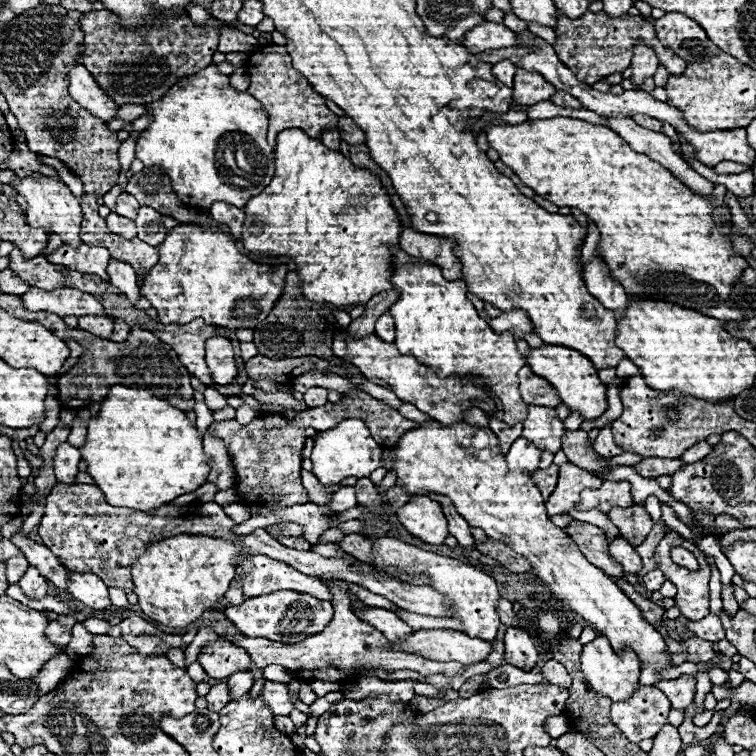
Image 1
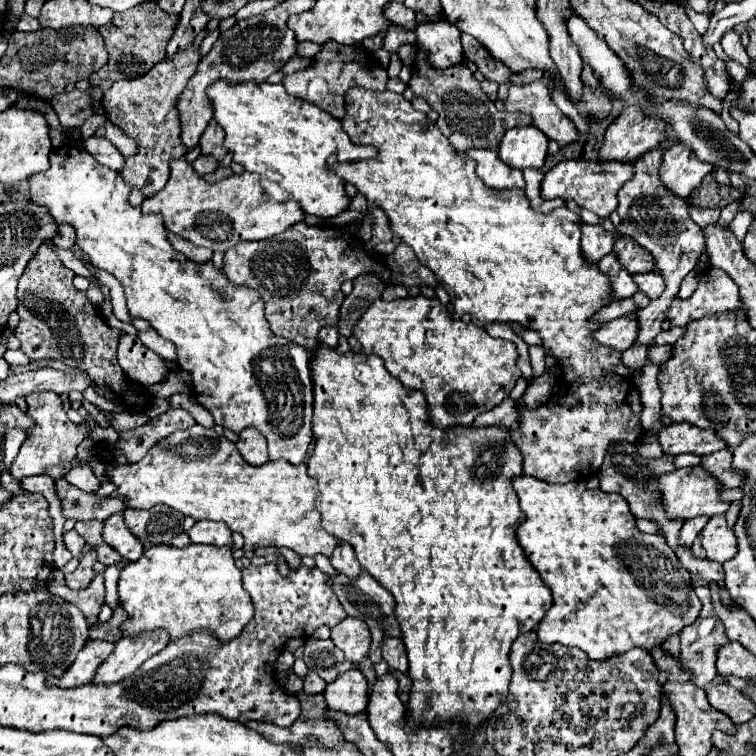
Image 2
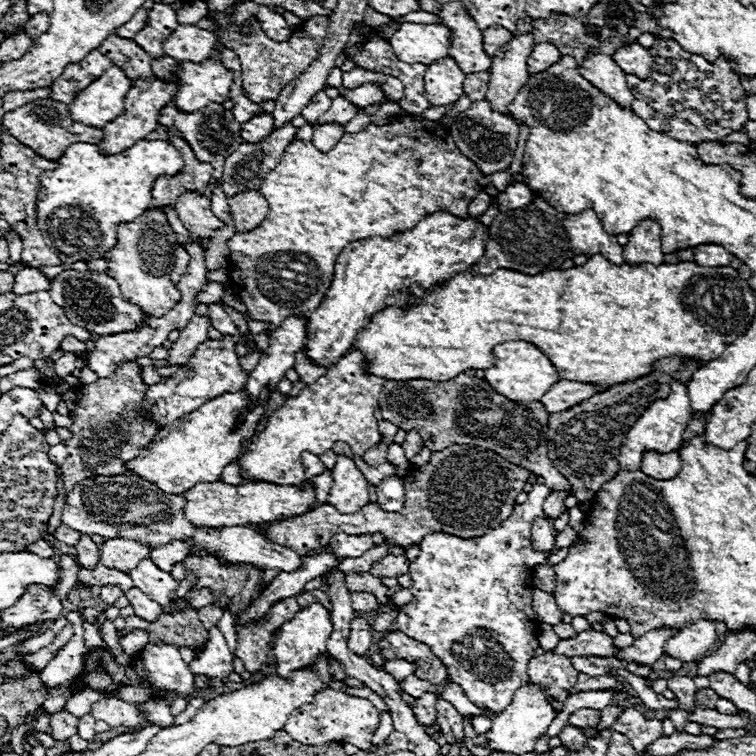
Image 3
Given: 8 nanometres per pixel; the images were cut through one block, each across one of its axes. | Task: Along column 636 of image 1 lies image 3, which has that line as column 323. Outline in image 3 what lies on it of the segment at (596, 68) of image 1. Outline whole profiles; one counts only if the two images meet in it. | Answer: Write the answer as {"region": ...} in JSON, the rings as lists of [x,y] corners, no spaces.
{"region":[[[228,8],[226,12],[208,12],[208,16],[216,18],[226,32],[216,32],[220,34],[220,38],[224,40],[224,46],[234,50],[236,56],[240,58],[240,66],[242,66],[242,88],[246,92],[246,96],[252,102],[266,102],[266,100],[276,100],[280,90],[292,82],[294,78],[298,78],[318,56],[318,48],[322,44],[322,40],[326,38],[328,28],[328,18],[326,16],[312,16],[310,20],[304,20],[302,24],[298,24],[294,28],[294,34],[290,36],[290,40],[286,42],[276,42],[270,40],[262,30],[260,24],[256,20],[252,22],[252,34],[244,36],[238,32],[240,26],[228,24],[228,16],[232,14],[232,8]]]}

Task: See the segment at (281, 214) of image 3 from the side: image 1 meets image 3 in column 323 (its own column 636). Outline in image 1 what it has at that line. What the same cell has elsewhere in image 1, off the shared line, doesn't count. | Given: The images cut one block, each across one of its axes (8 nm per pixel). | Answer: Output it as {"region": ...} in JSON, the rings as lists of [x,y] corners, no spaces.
{"region":[[[554,116],[554,118],[546,118],[546,120],[526,120],[522,124],[498,124],[498,126],[482,126],[482,130],[486,132],[486,138],[488,138],[488,144],[490,148],[498,150],[500,154],[500,160],[512,168],[516,172],[516,176],[526,184],[530,186],[532,190],[536,190],[536,194],[540,194],[542,198],[554,202],[556,206],[566,206],[566,208],[578,208],[582,210],[588,218],[592,218],[592,222],[598,226],[600,230],[600,242],[598,242],[598,256],[602,258],[602,262],[610,268],[610,274],[612,278],[616,278],[622,288],[626,290],[626,294],[630,298],[646,298],[648,300],[660,300],[660,302],[672,302],[672,304],[678,304],[682,308],[690,308],[690,310],[696,310],[696,312],[702,312],[702,314],[708,314],[712,318],[720,318],[720,320],[740,320],[742,312],[740,310],[734,310],[736,304],[732,304],[732,300],[728,298],[730,296],[730,286],[738,280],[740,272],[744,272],[744,268],[748,266],[748,262],[742,258],[742,256],[736,256],[732,252],[732,246],[728,244],[728,236],[724,236],[724,230],[718,228],[712,220],[712,204],[704,198],[700,198],[698,194],[694,194],[690,188],[686,188],[684,184],[680,184],[672,172],[668,172],[664,166],[660,166],[658,162],[650,160],[648,156],[644,154],[638,154],[634,152],[614,130],[606,128],[606,126],[596,126],[596,124],[588,124],[584,120],[578,120],[578,118],[564,118],[564,116]]]}

